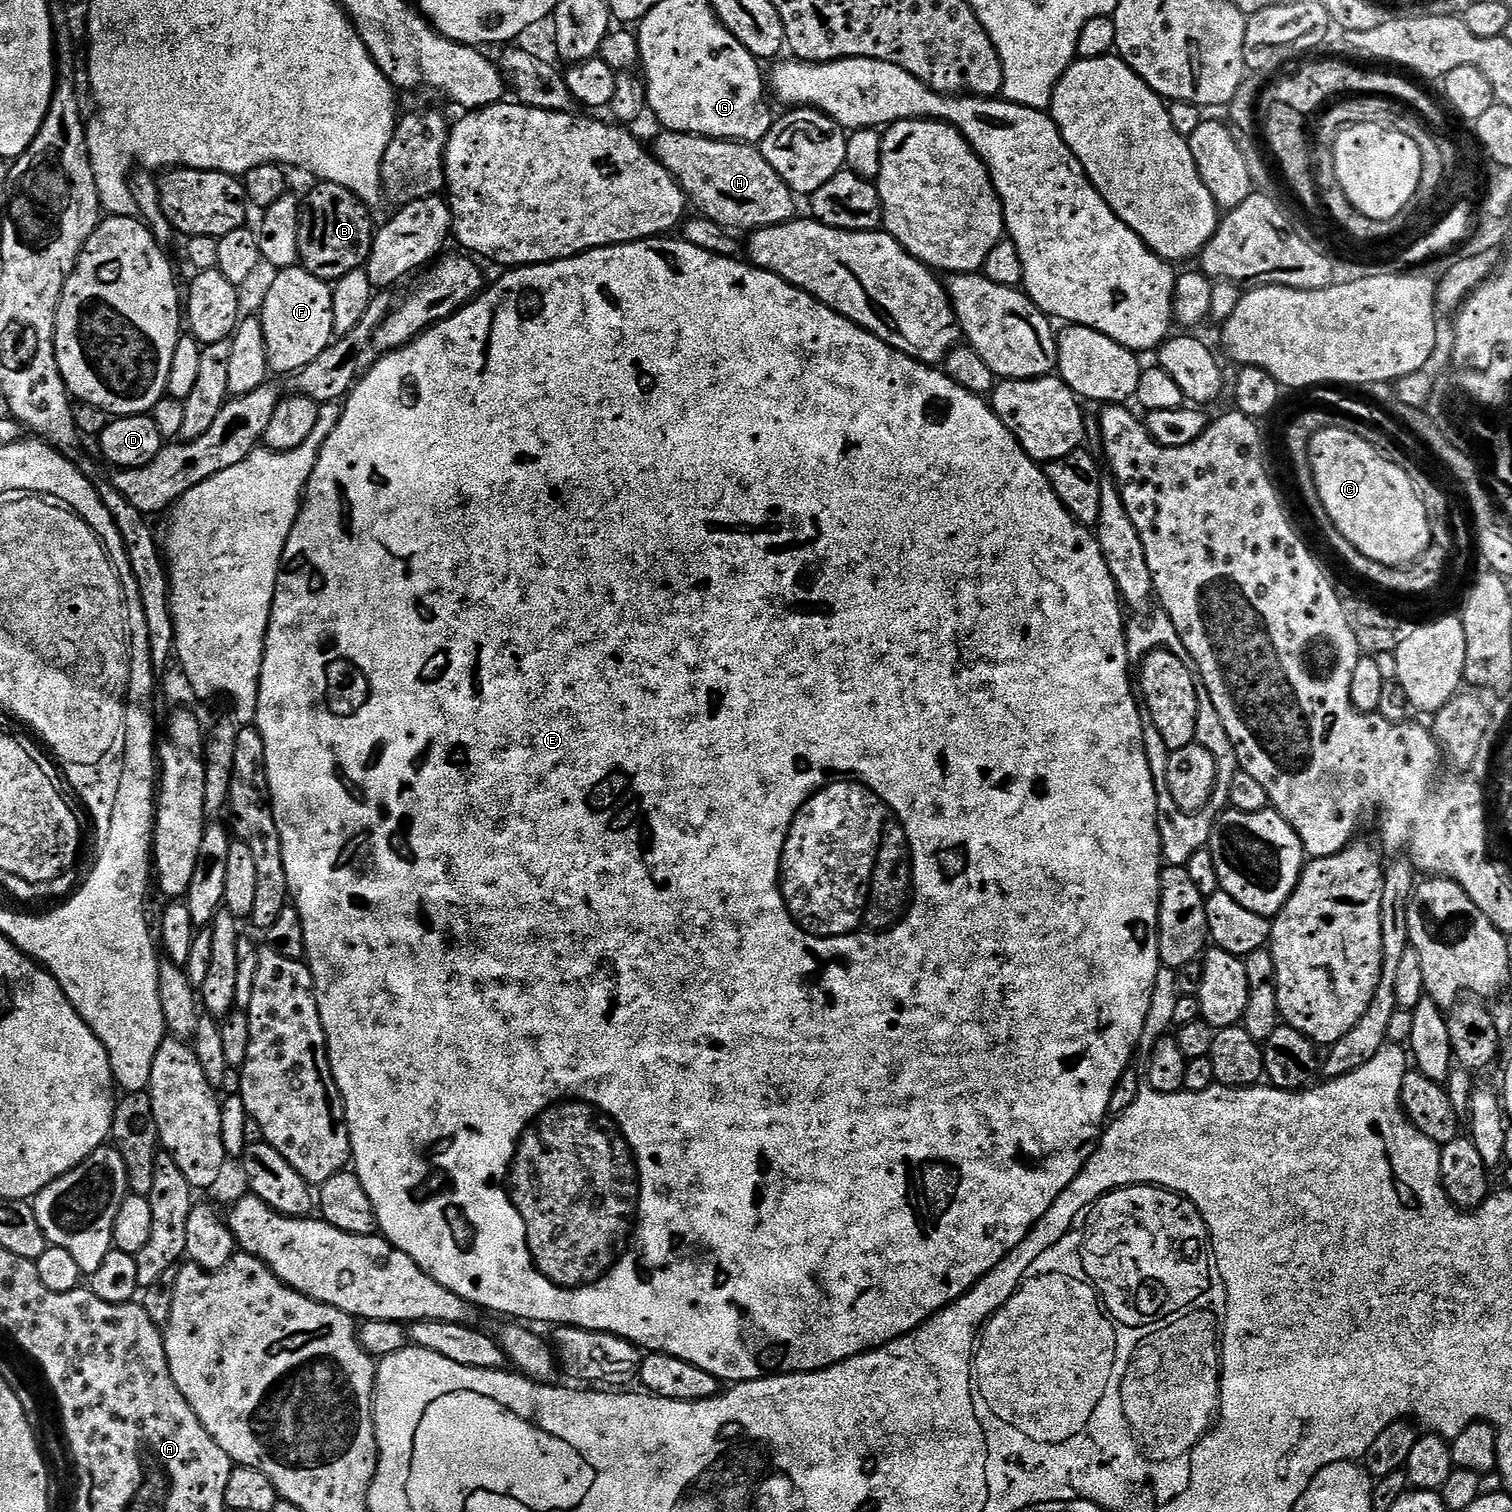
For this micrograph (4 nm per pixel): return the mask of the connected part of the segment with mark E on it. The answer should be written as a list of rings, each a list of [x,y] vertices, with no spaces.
[[[653,238],[653,239],[651,239],[651,240],[635,240],[635,241],[634,241],[634,242],[630,242],[630,243],[629,243],[629,244],[615,244],[615,245],[614,245],[614,246],[606,246],[606,247],[605,247],[605,248],[595,248],[595,249],[594,249],[594,250],[590,250],[590,251],[589,251],[589,252],[583,252],[583,253],[582,253],[582,254],[578,254],[578,255],[577,255],[577,256],[571,256],[571,257],[570,257],[570,258],[566,258],[566,259],[565,259],[565,260],[555,260],[555,261],[554,261],[554,262],[550,262],[550,263],[549,263],[549,264],[526,264],[526,265],[524,265],[524,267],[522,267],[522,268],[514,268],[514,269],[511,269],[511,270],[508,270],[508,271],[505,271],[505,272],[504,272],[504,273],[503,273],[503,274],[504,274],[504,275],[505,275],[505,276],[500,276],[500,277],[498,277],[498,278],[497,278],[497,280],[496,280],[496,281],[494,281],[494,282],[493,282],[493,284],[492,284],[492,281],[491,281],[491,283],[489,283],[489,284],[488,284],[488,285],[487,285],[487,287],[485,287],[485,289],[484,289],[484,291],[483,291],[483,292],[481,292],[481,293],[480,293],[480,295],[479,295],[479,296],[477,296],[477,297],[476,297],[476,299],[475,299],[475,300],[472,300],[472,301],[471,301],[471,302],[470,302],[470,303],[468,303],[468,305],[467,305],[467,306],[466,306],[466,307],[464,307],[464,308],[460,308],[460,309],[458,309],[458,310],[457,310],[457,311],[456,311],[456,312],[455,312],[455,314],[454,314],[454,315],[453,315],[453,316],[451,316],[451,317],[450,317],[450,318],[446,318],[446,319],[445,319],[445,320],[443,320],[443,321],[442,321],[442,322],[438,322],[438,323],[437,323],[437,324],[434,324],[434,325],[432,325],[432,327],[430,327],[430,328],[426,328],[426,329],[424,329],[424,333],[423,333],[423,334],[421,334],[421,335],[420,335],[420,336],[418,336],[418,337],[416,337],[416,339],[414,339],[414,340],[411,340],[411,342],[409,342],[409,343],[408,343],[408,344],[405,344],[405,345],[404,345],[404,347],[402,347],[402,348],[396,348],[396,349],[394,349],[394,350],[393,350],[393,352],[385,352],[385,353],[383,353],[383,355],[381,355],[381,356],[380,356],[380,357],[379,357],[379,359],[380,359],[380,361],[378,361],[378,362],[377,362],[377,364],[376,364],[376,365],[374,365],[374,366],[373,366],[373,368],[372,368],[372,369],[370,369],[370,370],[369,370],[369,372],[368,372],[368,369],[367,369],[367,371],[365,371],[365,372],[364,372],[364,373],[363,373],[363,375],[361,375],[361,376],[360,376],[360,377],[359,377],[359,379],[357,379],[357,381],[356,381],[356,383],[355,383],[355,385],[354,385],[354,387],[353,387],[353,389],[352,389],[352,391],[351,391],[351,392],[349,392],[349,393],[348,393],[348,395],[347,395],[347,397],[346,397],[346,399],[345,399],[345,400],[344,400],[344,401],[343,401],[343,404],[342,404],[342,411],[341,411],[341,414],[340,414],[340,421],[339,421],[339,422],[338,422],[338,426],[334,426],[334,430],[333,430],[333,431],[332,431],[332,433],[331,433],[331,434],[330,434],[330,438],[326,438],[326,442],[325,442],[325,443],[324,443],[324,445],[323,445],[323,446],[322,446],[322,450],[321,450],[321,451],[320,451],[320,453],[319,453],[319,454],[318,454],[318,462],[317,462],[317,463],[316,463],[316,465],[315,465],[315,466],[314,466],[314,474],[310,474],[310,478],[309,478],[309,479],[308,479],[308,487],[307,487],[307,488],[305,488],[305,490],[304,490],[304,498],[303,498],[303,501],[302,501],[302,503],[301,503],[301,506],[300,506],[300,513],[299,513],[299,514],[298,514],[298,518],[297,518],[297,519],[296,519],[296,521],[295,521],[295,522],[294,522],[294,530],[290,530],[290,538],[289,538],[289,539],[288,539],[288,541],[287,541],[287,542],[286,542],[286,550],[285,550],[285,551],[284,551],[284,553],[283,553],[283,554],[282,554],[282,562],[281,562],[281,563],[280,563],[280,573],[279,573],[279,574],[278,574],[278,582],[277,582],[277,583],[276,583],[276,589],[275,589],[275,590],[274,590],[274,606],[273,606],[273,607],[272,607],[272,613],[271,613],[271,614],[270,614],[270,626],[269,626],[269,627],[268,627],[268,637],[267,637],[267,638],[266,638],[266,646],[265,646],[265,647],[264,647],[264,657],[263,657],[263,658],[262,658],[262,674],[261,674],[261,675],[260,675],[260,689],[259,689],[259,690],[258,690],[258,710],[257,710],[257,711],[256,711],[256,723],[255,723],[255,725],[254,725],[254,727],[255,727],[255,728],[257,728],[257,729],[258,729],[258,730],[259,730],[259,732],[260,732],[260,733],[261,733],[261,734],[262,734],[262,738],[263,738],[263,739],[264,739],[264,741],[265,741],[265,742],[266,742],[266,774],[267,774],[267,775],[268,775],[268,785],[269,785],[269,786],[270,786],[270,794],[271,794],[271,795],[272,795],[272,809],[273,809],[273,810],[274,810],[274,822],[275,822],[275,823],[276,823],[276,825],[277,825],[277,826],[278,826],[278,834],[279,834],[279,835],[280,835],[280,837],[281,837],[281,838],[282,838],[282,862],[286,862],[286,878],[287,878],[287,879],[288,879],[288,894],[289,894],[289,897],[290,897],[290,900],[291,900],[291,903],[292,903],[292,904],[293,904],[293,905],[294,905],[294,907],[296,907],[296,909],[297,909],[297,910],[298,910],[298,914],[299,914],[299,915],[300,915],[300,917],[301,917],[301,918],[302,918],[302,934],[306,934],[306,950],[305,950],[305,951],[304,951],[304,954],[305,954],[305,957],[306,957],[306,963],[307,963],[307,966],[308,966],[308,968],[309,968],[309,970],[310,970],[310,971],[311,971],[311,972],[312,972],[312,986],[313,986],[313,989],[314,989],[314,991],[315,991],[315,994],[316,994],[316,1005],[317,1005],[317,1006],[318,1006],[318,1014],[319,1014],[319,1015],[320,1015],[320,1017],[321,1017],[321,1018],[322,1018],[322,1026],[323,1026],[323,1027],[324,1027],[324,1033],[325,1033],[325,1034],[326,1034],[326,1038],[327,1038],[327,1039],[328,1039],[328,1061],[329,1061],[329,1062],[330,1062],[330,1066],[331,1066],[331,1067],[332,1067],[332,1073],[333,1073],[333,1074],[334,1074],[334,1078],[335,1078],[335,1079],[336,1079],[336,1085],[337,1085],[337,1086],[338,1086],[338,1090],[339,1090],[339,1091],[340,1091],[340,1096],[341,1096],[341,1097],[342,1097],[342,1099],[344,1099],[344,1113],[345,1113],[345,1114],[346,1114],[346,1122],[347,1122],[347,1123],[348,1123],[348,1133],[349,1133],[349,1134],[350,1134],[350,1142],[351,1142],[351,1143],[352,1143],[352,1158],[351,1158],[351,1163],[352,1163],[352,1164],[353,1164],[353,1165],[354,1165],[354,1171],[355,1171],[355,1173],[356,1173],[356,1176],[357,1176],[357,1178],[359,1178],[359,1179],[360,1179],[360,1181],[361,1181],[361,1182],[362,1182],[362,1190],[366,1190],[366,1198],[370,1198],[370,1202],[371,1202],[371,1203],[372,1203],[372,1205],[373,1205],[373,1206],[374,1206],[374,1214],[375,1214],[375,1215],[376,1215],[376,1219],[375,1219],[375,1221],[374,1221],[374,1224],[375,1224],[375,1227],[376,1227],[376,1226],[378,1226],[378,1227],[380,1227],[380,1228],[381,1228],[381,1229],[380,1229],[380,1228],[377,1228],[377,1229],[379,1229],[379,1231],[380,1231],[380,1232],[381,1232],[381,1233],[382,1233],[382,1235],[383,1235],[383,1237],[384,1237],[384,1239],[386,1239],[386,1240],[389,1240],[389,1242],[391,1242],[391,1243],[392,1243],[392,1245],[393,1245],[393,1246],[395,1246],[395,1247],[396,1247],[396,1248],[397,1248],[397,1249],[398,1249],[398,1250],[402,1250],[402,1251],[403,1251],[403,1252],[405,1252],[405,1253],[406,1253],[406,1254],[407,1254],[407,1255],[408,1255],[408,1256],[409,1256],[409,1257],[410,1257],[410,1259],[412,1259],[412,1260],[413,1260],[413,1261],[414,1261],[414,1262],[415,1262],[415,1263],[416,1263],[416,1265],[418,1265],[418,1266],[419,1266],[419,1268],[420,1268],[420,1269],[421,1269],[421,1270],[423,1270],[423,1271],[424,1271],[424,1272],[425,1272],[425,1273],[426,1273],[426,1274],[430,1274],[430,1278],[434,1278],[434,1279],[435,1279],[435,1280],[436,1280],[436,1281],[438,1281],[438,1283],[440,1283],[440,1284],[441,1284],[441,1285],[442,1285],[442,1286],[446,1286],[446,1287],[447,1287],[447,1288],[448,1288],[448,1289],[450,1289],[450,1291],[452,1291],[452,1292],[453,1292],[453,1293],[454,1293],[454,1294],[458,1294],[458,1295],[459,1295],[459,1296],[461,1296],[461,1297],[462,1297],[462,1298],[466,1298],[466,1299],[467,1299],[467,1300],[469,1300],[469,1302],[471,1302],[471,1303],[472,1303],[472,1304],[475,1304],[475,1305],[476,1305],[476,1307],[477,1307],[477,1309],[480,1309],[480,1310],[484,1310],[484,1308],[489,1308],[489,1310],[490,1310],[490,1311],[492,1311],[492,1312],[501,1312],[501,1314],[502,1314],[502,1315],[504,1315],[504,1316],[508,1316],[508,1317],[504,1317],[504,1318],[515,1318],[515,1319],[516,1319],[516,1320],[517,1320],[517,1321],[520,1321],[520,1322],[531,1322],[531,1323],[532,1323],[532,1324],[533,1324],[533,1325],[536,1325],[536,1324],[552,1324],[552,1325],[551,1325],[551,1326],[561,1326],[561,1325],[568,1325],[568,1326],[570,1326],[570,1327],[578,1327],[578,1328],[584,1328],[584,1329],[586,1329],[586,1330],[587,1330],[587,1331],[594,1331],[594,1332],[609,1332],[609,1334],[611,1334],[611,1335],[616,1335],[616,1336],[621,1336],[621,1337],[622,1337],[622,1339],[626,1339],[626,1340],[629,1340],[629,1342],[630,1342],[630,1343],[632,1343],[632,1344],[634,1344],[634,1345],[636,1345],[636,1346],[637,1346],[637,1348],[639,1348],[639,1349],[641,1349],[641,1350],[643,1350],[643,1351],[644,1351],[644,1352],[645,1352],[645,1353],[649,1353],[649,1352],[661,1352],[661,1353],[662,1353],[662,1354],[666,1354],[666,1355],[667,1355],[667,1356],[673,1356],[673,1357],[674,1357],[674,1358],[682,1358],[682,1362],[690,1362],[690,1363],[691,1363],[691,1364],[693,1364],[693,1365],[694,1365],[694,1366],[698,1366],[698,1367],[699,1367],[699,1368],[701,1368],[701,1369],[702,1369],[702,1370],[706,1370],[706,1374],[714,1374],[714,1375],[715,1375],[715,1376],[716,1376],[716,1377],[718,1377],[718,1379],[720,1379],[720,1380],[721,1380],[721,1381],[722,1381],[722,1382],[731,1382],[731,1383],[732,1383],[732,1384],[740,1384],[740,1383],[741,1383],[741,1382],[743,1382],[743,1380],[761,1380],[761,1378],[763,1378],[763,1377],[764,1377],[764,1376],[775,1376],[775,1375],[777,1375],[777,1373],[780,1373],[780,1374],[783,1374],[783,1373],[786,1373],[786,1372],[817,1372],[817,1371],[818,1371],[818,1370],[822,1370],[822,1369],[823,1369],[823,1368],[829,1368],[829,1367],[830,1367],[830,1366],[834,1366],[834,1365],[835,1365],[835,1364],[837,1364],[837,1363],[838,1363],[838,1362],[842,1362],[842,1361],[843,1361],[843,1360],[849,1360],[849,1358],[851,1358],[851,1357],[852,1357],[852,1356],[860,1356],[860,1355],[861,1355],[861,1354],[863,1354],[863,1353],[864,1353],[864,1352],[872,1352],[872,1351],[873,1351],[873,1350],[875,1350],[875,1349],[876,1349],[876,1348],[881,1348],[881,1347],[882,1347],[882,1346],[883,1346],[883,1345],[884,1345],[884,1344],[888,1344],[888,1343],[889,1343],[889,1342],[890,1342],[890,1341],[892,1341],[892,1340],[896,1340],[896,1339],[897,1339],[897,1338],[898,1338],[898,1337],[900,1337],[900,1336],[905,1336],[905,1334],[906,1334],[906,1333],[908,1333],[908,1332],[913,1332],[913,1331],[914,1331],[914,1329],[915,1329],[915,1328],[917,1328],[917,1327],[918,1327],[918,1326],[922,1326],[922,1325],[923,1325],[923,1324],[925,1324],[925,1322],[926,1322],[926,1321],[928,1321],[928,1320],[929,1320],[929,1319],[930,1319],[930,1317],[932,1317],[932,1315],[933,1315],[933,1314],[935,1314],[935,1312],[940,1312],[940,1311],[941,1311],[941,1310],[942,1310],[942,1309],[944,1309],[944,1308],[945,1308],[945,1307],[946,1307],[946,1306],[950,1306],[950,1305],[951,1305],[951,1304],[953,1304],[953,1303],[954,1303],[954,1301],[956,1301],[956,1299],[958,1299],[958,1297],[960,1297],[960,1296],[964,1296],[964,1295],[965,1295],[965,1294],[966,1294],[966,1293],[967,1293],[967,1292],[968,1292],[968,1291],[969,1291],[969,1290],[971,1290],[971,1289],[972,1289],[972,1288],[973,1288],[973,1287],[974,1287],[974,1286],[975,1286],[975,1285],[976,1285],[976,1283],[978,1283],[978,1282],[979,1282],[979,1281],[980,1281],[980,1280],[981,1280],[981,1278],[983,1278],[983,1277],[984,1277],[984,1276],[985,1276],[985,1275],[986,1275],[986,1273],[988,1273],[988,1272],[989,1272],[989,1271],[990,1271],[990,1270],[994,1270],[994,1266],[998,1266],[998,1262],[1002,1262],[1002,1258],[1006,1258],[1006,1254],[1010,1254],[1010,1250],[1014,1250],[1014,1246],[1018,1246],[1018,1245],[1019,1245],[1019,1244],[1021,1244],[1021,1243],[1022,1243],[1022,1242],[1023,1242],[1023,1241],[1024,1241],[1024,1239],[1026,1239],[1026,1237],[1028,1237],[1028,1235],[1029,1235],[1029,1234],[1030,1234],[1030,1230],[1031,1230],[1031,1229],[1032,1229],[1032,1227],[1033,1227],[1033,1226],[1034,1226],[1034,1225],[1035,1225],[1035,1224],[1036,1224],[1036,1223],[1038,1223],[1038,1221],[1040,1221],[1040,1220],[1041,1220],[1041,1219],[1042,1219],[1042,1218],[1043,1218],[1043,1216],[1044,1216],[1044,1215],[1046,1215],[1046,1213],[1048,1213],[1048,1211],[1049,1211],[1049,1210],[1050,1210],[1050,1206],[1051,1206],[1051,1205],[1052,1205],[1052,1204],[1053,1204],[1053,1203],[1054,1203],[1054,1201],[1056,1201],[1056,1199],[1057,1199],[1057,1198],[1058,1198],[1058,1194],[1062,1194],[1062,1190],[1066,1190],[1066,1186],[1070,1186],[1070,1182],[1074,1182],[1074,1178],[1078,1178],[1078,1174],[1079,1174],[1079,1173],[1080,1173],[1080,1172],[1081,1172],[1081,1171],[1082,1171],[1082,1170],[1083,1170],[1083,1168],[1084,1168],[1084,1167],[1085,1167],[1085,1166],[1086,1166],[1086,1162],[1087,1162],[1087,1161],[1088,1161],[1088,1159],[1089,1159],[1089,1158],[1091,1158],[1091,1156],[1092,1156],[1092,1155],[1093,1155],[1093,1154],[1094,1154],[1094,1150],[1095,1150],[1095,1149],[1096,1149],[1096,1146],[1097,1146],[1097,1144],[1099,1144],[1099,1143],[1100,1143],[1100,1138],[1101,1138],[1101,1136],[1103,1136],[1103,1134],[1104,1134],[1104,1129],[1105,1129],[1105,1127],[1106,1127],[1106,1121],[1107,1121],[1107,1120],[1108,1120],[1108,1119],[1109,1119],[1109,1116],[1110,1116],[1110,1113],[1109,1113],[1109,1110],[1108,1110],[1108,1107],[1109,1107],[1109,1106],[1110,1106],[1110,1094],[1114,1094],[1114,1086],[1118,1086],[1118,1078],[1122,1078],[1122,1074],[1123,1074],[1123,1073],[1124,1073],[1124,1072],[1126,1072],[1126,1071],[1129,1071],[1129,1068],[1130,1068],[1130,1065],[1131,1065],[1131,1064],[1128,1064],[1128,1063],[1130,1063],[1130,1062],[1131,1062],[1131,1060],[1132,1060],[1132,1055],[1134,1055],[1134,1054],[1135,1054],[1135,1055],[1137,1055],[1137,1052],[1138,1052],[1138,1049],[1139,1049],[1139,1047],[1140,1047],[1140,1039],[1141,1039],[1141,1038],[1142,1038],[1142,1026],[1146,1026],[1146,1013],[1148,1013],[1148,1012],[1149,1012],[1149,1011],[1150,1011],[1150,994],[1154,994],[1154,978],[1158,978],[1158,974],[1159,974],[1159,973],[1160,973],[1160,970],[1161,970],[1161,967],[1162,967],[1162,965],[1161,965],[1161,963],[1160,963],[1160,951],[1159,951],[1159,950],[1158,950],[1158,934],[1159,934],[1159,933],[1160,933],[1160,931],[1159,931],[1159,930],[1158,930],[1158,914],[1159,914],[1159,913],[1160,913],[1160,874],[1161,874],[1161,871],[1162,871],[1162,845],[1161,845],[1161,842],[1160,842],[1160,827],[1159,827],[1159,826],[1158,826],[1158,796],[1157,796],[1157,795],[1156,795],[1156,786],[1157,786],[1157,783],[1158,783],[1158,780],[1157,780],[1157,777],[1156,777],[1156,778],[1154,778],[1154,777],[1152,777],[1152,764],[1151,764],[1151,762],[1150,762],[1150,761],[1148,761],[1148,752],[1147,752],[1147,750],[1146,750],[1146,749],[1144,749],[1144,724],[1145,724],[1145,728],[1146,728],[1146,720],[1145,720],[1145,717],[1144,717],[1144,716],[1143,716],[1143,715],[1142,715],[1142,708],[1141,708],[1141,705],[1140,705],[1140,704],[1139,704],[1139,703],[1138,703],[1138,696],[1137,696],[1137,693],[1136,693],[1136,692],[1135,692],[1135,691],[1134,691],[1134,693],[1132,693],[1132,686],[1133,686],[1133,690],[1134,690],[1134,680],[1133,680],[1133,677],[1132,677],[1132,680],[1131,680],[1131,678],[1130,678],[1130,677],[1128,677],[1128,671],[1130,671],[1130,665],[1129,665],[1129,662],[1128,662],[1128,638],[1127,638],[1127,635],[1126,635],[1126,619],[1125,619],[1125,620],[1124,620],[1124,616],[1125,616],[1125,617],[1126,617],[1126,612],[1125,612],[1125,609],[1124,609],[1124,608],[1123,608],[1123,607],[1122,607],[1122,601],[1121,601],[1121,598],[1120,598],[1120,592],[1119,592],[1119,591],[1118,591],[1118,590],[1117,590],[1117,588],[1116,588],[1116,583],[1115,583],[1115,582],[1114,582],[1114,578],[1113,578],[1113,577],[1112,577],[1112,575],[1111,575],[1111,574],[1110,574],[1110,570],[1109,570],[1109,569],[1108,569],[1108,567],[1107,567],[1107,566],[1106,566],[1106,558],[1105,558],[1105,557],[1104,557],[1104,555],[1103,555],[1103,554],[1102,554],[1102,550],[1101,550],[1101,549],[1100,549],[1100,547],[1099,547],[1099,546],[1098,546],[1098,542],[1097,542],[1097,541],[1096,541],[1096,533],[1095,533],[1095,531],[1093,531],[1093,529],[1092,529],[1092,528],[1091,528],[1091,527],[1088,527],[1088,526],[1085,526],[1085,525],[1083,525],[1083,524],[1079,524],[1079,522],[1077,522],[1077,521],[1076,521],[1076,520],[1075,520],[1075,519],[1074,519],[1074,517],[1072,517],[1072,516],[1071,516],[1071,514],[1069,514],[1069,513],[1068,513],[1068,511],[1066,511],[1066,510],[1065,510],[1065,508],[1064,508],[1064,507],[1063,507],[1063,506],[1062,506],[1062,502],[1061,502],[1061,501],[1060,501],[1060,499],[1059,499],[1059,498],[1058,498],[1058,494],[1054,494],[1054,490],[1053,490],[1053,489],[1052,489],[1052,487],[1051,487],[1051,486],[1050,486],[1050,482],[1049,482],[1049,481],[1048,481],[1048,476],[1047,476],[1047,475],[1046,475],[1046,473],[1044,473],[1044,469],[1043,469],[1043,467],[1041,467],[1041,465],[1040,465],[1040,464],[1039,464],[1039,463],[1037,463],[1037,461],[1035,461],[1035,460],[1031,460],[1031,459],[1030,459],[1030,458],[1029,458],[1029,457],[1028,457],[1028,455],[1027,455],[1027,454],[1026,454],[1026,450],[1022,450],[1022,446],[1021,446],[1021,445],[1020,445],[1020,443],[1019,443],[1019,442],[1018,442],[1018,441],[1017,441],[1017,440],[1016,440],[1016,439],[1015,439],[1015,438],[1014,438],[1014,434],[1010,434],[1010,430],[1006,430],[1006,426],[1005,426],[1005,425],[1004,425],[1004,423],[1003,423],[1003,422],[1001,422],[1001,421],[1000,421],[1000,419],[999,419],[999,418],[998,418],[998,414],[997,414],[997,413],[996,413],[996,411],[995,411],[995,410],[994,410],[994,409],[993,409],[993,408],[992,408],[992,405],[991,405],[991,403],[989,403],[989,401],[988,401],[988,400],[987,400],[987,399],[985,399],[985,397],[982,397],[982,396],[975,396],[975,395],[974,395],[974,394],[973,394],[973,392],[971,392],[971,391],[970,391],[970,390],[966,390],[966,389],[965,389],[965,388],[963,388],[963,387],[962,387],[962,386],[958,386],[958,382],[954,382],[954,381],[953,381],[953,380],[952,380],[952,379],[950,379],[950,378],[949,378],[949,376],[947,376],[947,374],[945,374],[945,373],[944,373],[944,371],[942,371],[942,370],[941,370],[941,369],[940,369],[940,368],[939,368],[939,367],[936,367],[936,366],[933,366],[933,365],[931,365],[931,364],[924,364],[924,363],[922,363],[922,361],[921,361],[921,360],[915,360],[915,359],[914,359],[914,358],[910,358],[910,357],[909,357],[909,356],[907,356],[907,355],[906,355],[906,354],[902,354],[902,353],[901,353],[901,352],[900,352],[900,351],[899,351],[899,350],[897,350],[897,348],[891,348],[891,347],[890,347],[890,345],[889,345],[889,344],[887,344],[887,343],[886,343],[886,342],[882,342],[882,341],[881,341],[881,340],[879,340],[879,338],[877,338],[877,337],[876,337],[876,336],[875,336],[875,335],[874,335],[874,334],[870,334],[870,333],[869,333],[869,332],[868,332],[868,331],[866,331],[866,330],[865,330],[865,328],[859,328],[859,326],[857,326],[857,325],[856,325],[856,324],[855,324],[855,322],[853,322],[853,320],[848,320],[848,319],[846,319],[846,318],[845,318],[845,316],[843,316],[843,315],[842,315],[842,314],[838,314],[838,313],[837,313],[837,312],[836,312],[836,311],[834,311],[834,310],[833,310],[833,309],[832,309],[832,308],[829,308],[829,307],[828,307],[828,305],[826,305],[826,304],[821,304],[821,303],[820,303],[820,301],[819,301],[819,300],[815,300],[815,299],[814,299],[814,297],[813,297],[813,296],[811,296],[811,295],[810,295],[810,293],[808,293],[808,292],[804,292],[804,291],[802,291],[802,289],[801,289],[801,288],[795,288],[795,286],[794,286],[794,285],[793,285],[793,284],[791,284],[791,283],[790,283],[790,282],[786,282],[786,281],[785,281],[785,280],[784,280],[784,279],[783,279],[783,278],[782,278],[782,277],[780,277],[780,276],[779,276],[779,275],[778,275],[778,274],[774,274],[774,273],[773,273],[773,272],[767,272],[767,271],[766,271],[766,270],[762,270],[762,269],[761,269],[761,268],[755,268],[755,267],[754,267],[754,266],[753,266],[753,265],[752,265],[752,264],[751,264],[751,262],[745,262],[745,261],[744,261],[744,260],[743,260],[743,259],[740,259],[740,258],[733,258],[733,257],[731,257],[731,256],[715,256],[715,255],[714,255],[714,254],[710,254],[710,253],[709,253],[709,252],[707,252],[707,251],[706,251],[706,250],[698,250],[698,246],[690,246],[690,242],[686,242],[686,241],[685,241],[685,240],[683,240],[683,238],[676,238],[676,240],[668,240],[668,239],[672,239],[672,238]]]

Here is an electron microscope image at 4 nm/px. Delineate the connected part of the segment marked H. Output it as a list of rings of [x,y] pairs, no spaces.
[[[667,130],[659,133],[656,140],[654,155],[659,164],[680,184],[680,189],[693,205],[698,207],[699,215],[708,220],[718,222],[718,226],[727,228],[733,233],[751,234],[759,228],[769,228],[775,224],[786,224],[789,220],[797,219],[796,200],[791,188],[783,178],[766,162],[760,153],[759,147],[738,140],[713,140],[710,136],[692,136],[689,132],[670,132]]]

